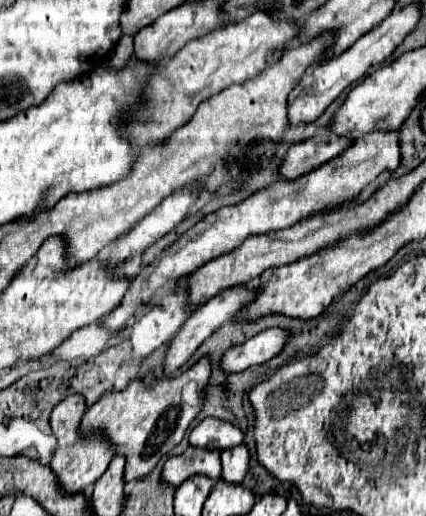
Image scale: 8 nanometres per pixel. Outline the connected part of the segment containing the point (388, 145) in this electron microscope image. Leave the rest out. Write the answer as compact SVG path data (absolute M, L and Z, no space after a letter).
M400 129L394 131L372 131L362 137L356 137L352 147L346 149L342 155L330 159L328 163L312 169L310 173L288 181L278 179L274 185L256 191L248 199L244 199L238 205L222 207L210 215L206 215L202 221L198 221L190 231L186 231L178 241L174 241L158 261L150 263L140 271L140 275L134 279L132 289L128 291L126 299L116 307L110 315L100 320L100 324L110 331L118 333L126 327L126 321L130 313L136 311L136 305L148 303L150 297L168 281L176 281L188 273L194 273L200 265L206 261L236 249L248 235L260 235L274 229L286 229L290 223L296 223L298 219L304 219L306 215L314 215L314 211L324 211L330 207L336 207L344 201L354 199L366 185L370 185L384 169L398 169L400 165Z

